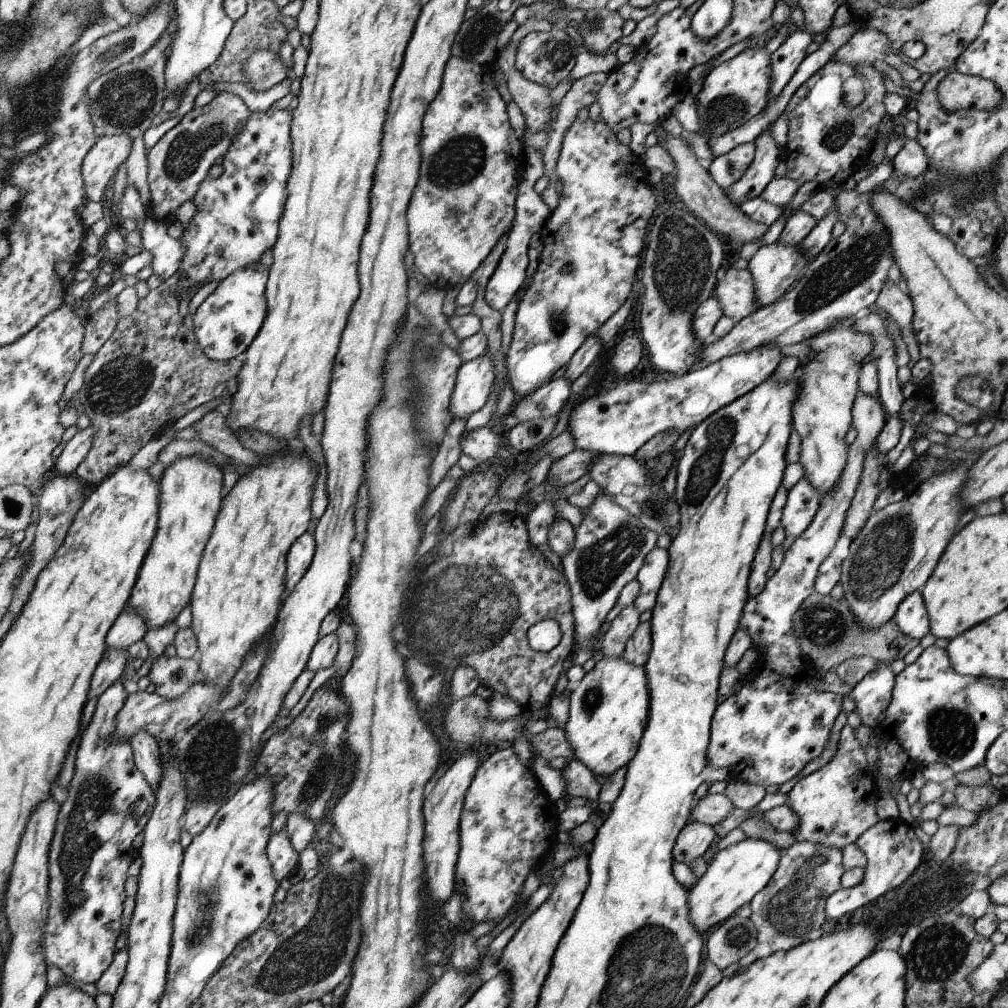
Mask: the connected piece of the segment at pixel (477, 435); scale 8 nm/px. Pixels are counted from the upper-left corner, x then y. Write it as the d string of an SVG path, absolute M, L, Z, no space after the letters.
M481 426L475 429L466 429L460 437L460 448L464 455L475 461L484 462L493 460L499 454L499 448L504 444L505 438L498 438L491 431L491 426Z

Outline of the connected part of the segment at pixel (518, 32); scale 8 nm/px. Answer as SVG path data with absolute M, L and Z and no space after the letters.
M528 17L525 21L522 21L518 28L512 33L510 40L506 46L500 52L497 52L496 60L498 62L499 68L504 72L506 82L508 84L508 90L512 94L513 101L519 106L522 114L525 116L525 124L528 131L534 133L540 130L546 130L545 126L548 124L550 119L550 106L552 104L552 99L550 97L550 91L539 84L534 84L530 82L526 77L523 76L521 72L518 72L515 67L515 54L518 43L527 34L536 31L549 31L551 29L551 24L547 22L541 22L534 17Z

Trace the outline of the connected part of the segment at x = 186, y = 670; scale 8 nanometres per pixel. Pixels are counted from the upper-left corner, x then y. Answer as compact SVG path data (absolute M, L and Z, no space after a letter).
M161 655L152 663L149 677L156 686L156 693L167 699L175 699L194 684L194 674L198 670L199 664L194 659Z

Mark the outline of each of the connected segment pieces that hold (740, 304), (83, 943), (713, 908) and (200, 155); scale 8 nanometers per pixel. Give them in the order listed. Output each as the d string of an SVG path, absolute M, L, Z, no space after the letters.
M732 267L726 271L723 281L717 280L715 284L712 296L716 300L719 300L723 308L723 314L732 317L735 323L740 322L740 320L751 315L758 309L753 284L754 279L750 272L748 272L748 269L737 270Z
M122 680L116 681L110 688L107 688L99 697L96 704L95 712L93 713L90 723L83 730L78 745L75 762L74 762L74 775L70 782L70 786L67 788L68 797L66 801L61 804L59 812L58 824L55 830L55 836L51 842L51 850L49 854L49 874L50 880L50 916L47 920L47 925L44 927L42 947L44 954L46 955L46 963L57 966L62 972L72 980L72 982L81 982L84 984L90 984L90 982L97 983L100 980L100 976L108 970L108 966L112 964L112 958L114 958L114 946L118 942L118 936L120 936L120 916L122 916L122 904L124 904L124 898L126 898L126 892L124 892L124 882L126 882L126 870L128 870L128 864L130 860L134 860L131 856L124 856L126 850L132 848L132 840L136 838L138 832L143 832L147 826L147 822L151 818L151 814L155 808L155 791L151 787L151 783L147 781L146 775L136 766L135 753L131 745L126 739L115 738L116 721L118 720L118 714L123 706L127 702L128 692L123 685Z
M750 838L716 854L704 876L696 881L687 895L689 919L697 932L703 935L709 929L712 930L723 923L729 916L736 914L740 906L748 904L767 886L773 872L778 868L781 855L782 853L771 843Z
M220 91L210 103L194 107L147 151L147 181L151 192L148 215L163 222L186 200L193 200L208 170L227 154L232 142L246 128L250 110L242 98Z

